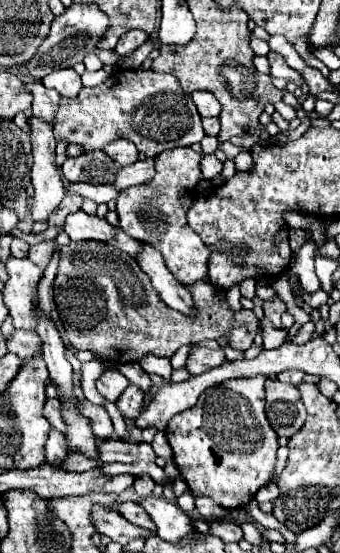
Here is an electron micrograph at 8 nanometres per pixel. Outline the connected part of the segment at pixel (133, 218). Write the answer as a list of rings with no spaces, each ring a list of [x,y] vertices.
[[[175,149],[163,151],[163,155],[155,157],[155,177],[145,185],[135,185],[119,191],[117,195],[117,215],[119,227],[127,231],[127,235],[139,239],[161,251],[169,271],[183,285],[195,285],[197,281],[209,281],[207,259],[213,253],[213,247],[205,245],[201,237],[187,223],[187,207],[197,197],[197,183],[201,179],[199,161],[201,153],[193,149]]]

